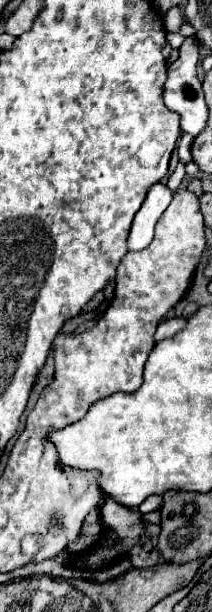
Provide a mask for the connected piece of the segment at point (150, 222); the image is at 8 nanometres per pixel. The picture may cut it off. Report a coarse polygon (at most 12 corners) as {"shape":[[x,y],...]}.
{"shape":[[165,184],[149,188],[137,210],[129,252],[151,244],[153,228],[173,192]]}

